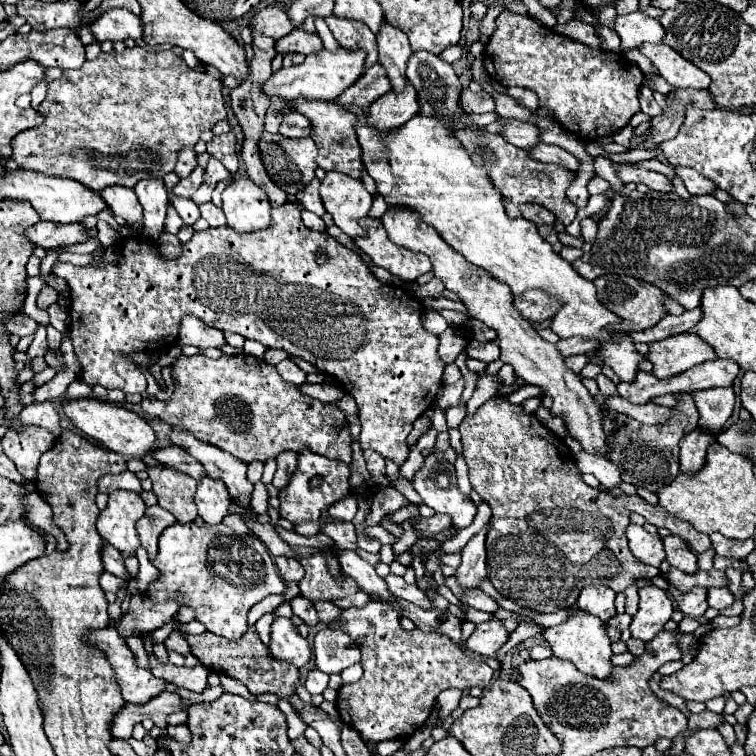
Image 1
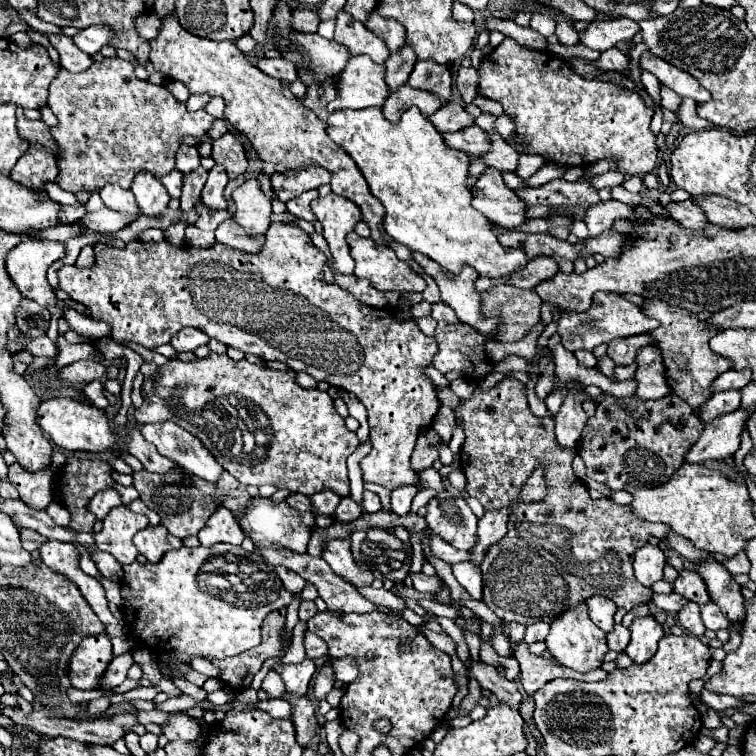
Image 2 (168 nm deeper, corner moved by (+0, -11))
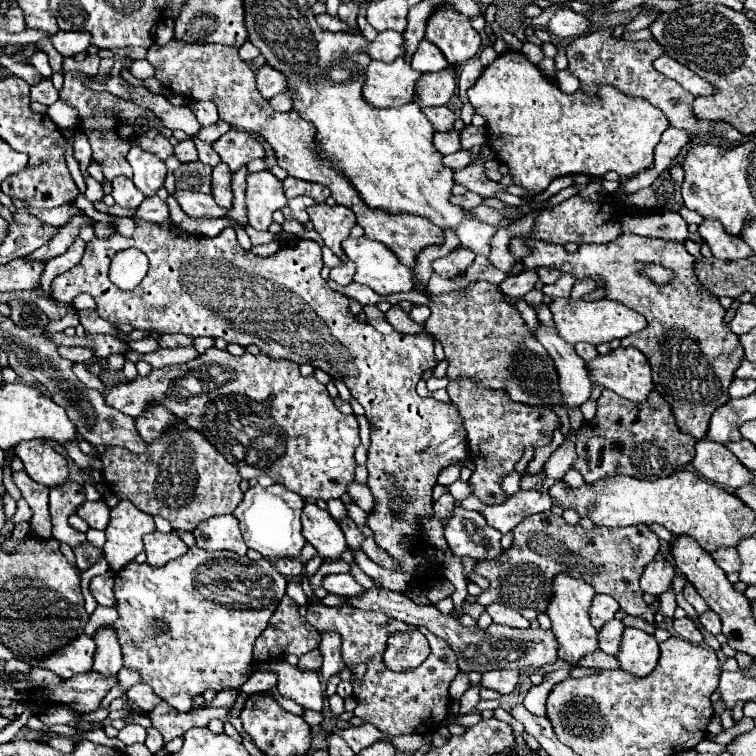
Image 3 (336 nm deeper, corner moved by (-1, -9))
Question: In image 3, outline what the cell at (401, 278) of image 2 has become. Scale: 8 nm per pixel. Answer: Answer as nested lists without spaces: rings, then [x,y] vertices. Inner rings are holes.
[[[362,236],[362,238],[346,238],[342,242],[342,248],[344,248],[346,256],[350,260],[354,260],[354,264],[356,264],[354,282],[372,288],[376,294],[396,294],[396,292],[410,292],[410,290],[414,290],[412,270],[408,266],[404,266],[396,258],[396,254],[392,250],[388,250],[384,244],[372,242],[372,240]]]

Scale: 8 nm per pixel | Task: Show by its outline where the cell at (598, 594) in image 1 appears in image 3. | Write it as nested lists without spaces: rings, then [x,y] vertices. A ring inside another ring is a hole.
[[[596,594],[594,602],[592,602],[592,610],[590,610],[590,618],[592,618],[592,626],[596,630],[600,630],[608,620],[614,618],[614,614],[620,610],[618,602],[614,598],[610,598],[608,594]]]

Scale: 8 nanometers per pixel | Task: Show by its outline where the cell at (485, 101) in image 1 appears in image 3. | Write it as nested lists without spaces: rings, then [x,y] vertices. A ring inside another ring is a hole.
[[[436,106],[436,108],[422,108],[422,112],[426,114],[426,118],[432,122],[434,130],[438,132],[446,132],[454,128],[456,122],[456,114],[448,108],[448,106]]]

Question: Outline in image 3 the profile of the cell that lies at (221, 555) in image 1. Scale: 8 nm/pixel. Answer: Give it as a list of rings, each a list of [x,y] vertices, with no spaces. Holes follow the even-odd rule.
[[[192,546],[184,556],[160,568],[148,562],[128,562],[114,578],[116,610],[120,618],[110,626],[122,646],[124,666],[136,668],[142,682],[152,686],[152,690],[178,712],[188,712],[192,708],[192,698],[206,688],[214,688],[216,692],[222,690],[222,686],[238,688],[254,668],[254,642],[284,598],[286,584],[288,580],[268,560],[250,560],[230,550],[208,552]]]

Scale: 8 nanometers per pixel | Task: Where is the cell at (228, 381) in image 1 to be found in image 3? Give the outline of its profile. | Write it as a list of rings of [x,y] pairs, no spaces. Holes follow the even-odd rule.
[[[210,348],[198,358],[190,360],[188,364],[164,366],[152,370],[148,376],[138,376],[132,382],[116,384],[108,392],[106,402],[132,418],[138,418],[152,404],[164,406],[180,420],[188,422],[192,430],[200,432],[228,462],[236,464],[244,480],[266,474],[274,478],[278,484],[284,484],[288,490],[294,490],[302,498],[314,498],[314,500],[340,498],[342,494],[348,492],[348,484],[354,480],[354,468],[356,468],[354,450],[360,446],[358,420],[356,416],[340,414],[332,398],[328,396],[326,386],[316,382],[314,376],[304,378],[296,362],[272,360],[266,354],[232,356],[230,352]],[[246,424],[256,424],[258,430],[256,438],[250,438],[244,432]]]

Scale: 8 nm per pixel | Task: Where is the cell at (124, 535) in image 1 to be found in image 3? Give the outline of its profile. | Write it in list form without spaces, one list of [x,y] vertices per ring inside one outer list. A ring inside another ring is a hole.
[[[120,500],[118,506],[110,510],[110,522],[106,528],[106,544],[104,544],[104,558],[108,560],[108,566],[112,572],[118,572],[124,564],[134,560],[142,552],[142,536],[156,530],[152,516],[138,510],[130,500]]]

